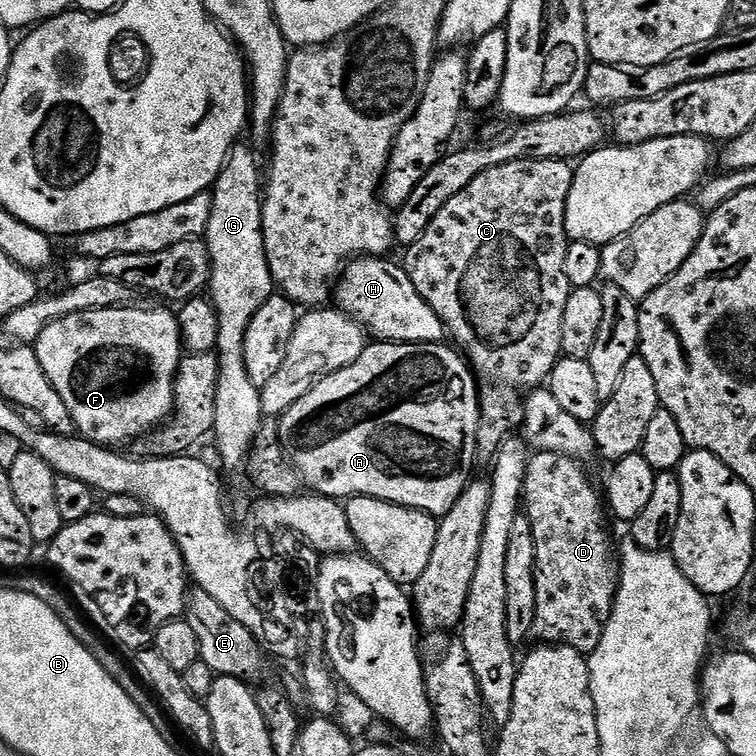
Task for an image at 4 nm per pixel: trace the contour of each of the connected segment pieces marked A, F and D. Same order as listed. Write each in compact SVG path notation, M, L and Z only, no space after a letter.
M372 342L358 354L350 366L322 378L290 410L286 410L279 417L280 445L288 459L292 461L305 489L311 490L317 496L331 496L333 500L347 501L349 496L369 496L386 502L394 502L398 506L406 506L414 510L429 512L431 516L445 516L458 502L462 490L467 486L473 475L472 463L477 463L476 455L476 431L478 430L478 418L480 417L480 394L478 381L465 357L455 347L447 348L447 343L439 344L393 344L391 342Z
M125 306L122 308L107 308L106 310L94 310L88 312L75 312L69 316L58 318L50 322L42 330L42 334L35 342L35 350L38 354L38 362L42 362L42 370L46 370L46 378L58 390L62 397L62 402L66 402L66 410L72 419L72 427L85 440L90 440L94 444L105 446L124 446L127 440L143 437L145 434L161 427L171 417L176 403L176 371L182 359L182 345L180 342L180 327L175 315L164 308L132 308Z
M536 452L528 461L522 508L534 530L538 606L532 636L546 644L565 644L590 654L598 646L618 587L618 556L604 525L605 509L596 505L596 488L584 473L585 465L566 454Z

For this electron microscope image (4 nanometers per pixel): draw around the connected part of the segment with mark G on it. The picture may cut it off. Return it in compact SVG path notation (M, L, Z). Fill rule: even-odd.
M244 142L232 145L228 161L222 166L210 191L210 222L202 239L208 245L212 263L212 277L208 280L206 292L218 314L218 340L214 353L218 362L214 437L221 462L228 468L243 469L265 419L260 389L250 382L250 374L246 374L246 326L250 326L250 318L262 310L262 302L274 295L262 230L262 164L256 161L255 154Z

